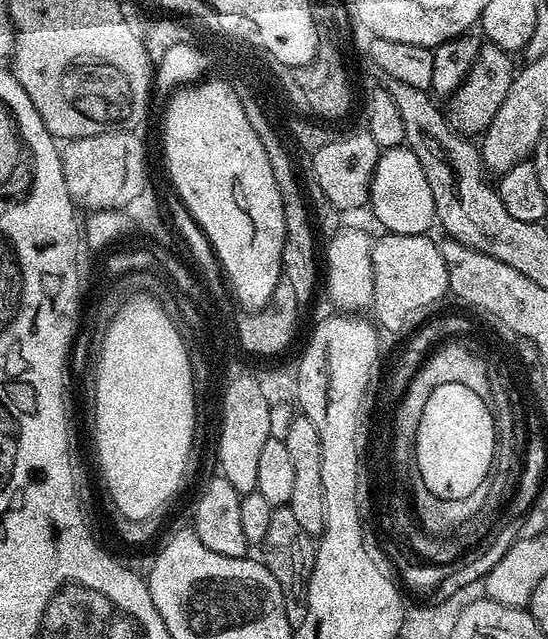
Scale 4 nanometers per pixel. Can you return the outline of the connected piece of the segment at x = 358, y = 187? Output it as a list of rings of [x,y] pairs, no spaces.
[[[368,130],[353,131],[350,135],[338,134],[333,141],[323,149],[319,149],[311,155],[313,161],[313,183],[318,183],[323,188],[323,194],[327,197],[327,201],[331,201],[331,205],[335,205],[338,211],[348,213],[348,211],[357,211],[362,206],[368,204],[369,194],[371,193],[371,181],[375,173],[375,165],[379,161],[382,148],[378,147],[375,137],[369,135]]]

